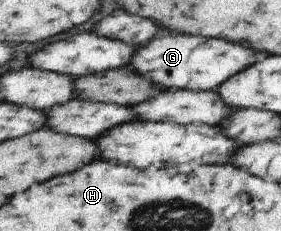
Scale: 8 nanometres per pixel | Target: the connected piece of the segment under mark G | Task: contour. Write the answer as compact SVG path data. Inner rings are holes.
M162 30L160 38L153 38L146 45L136 48L128 68L163 89L188 89L191 91L216 91L236 73L250 68L259 58L254 50L214 38L184 36Z

